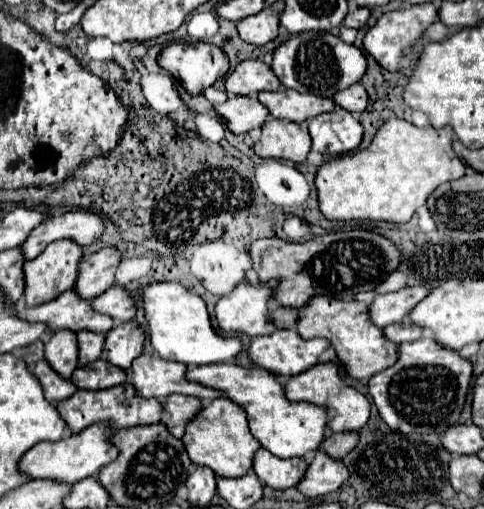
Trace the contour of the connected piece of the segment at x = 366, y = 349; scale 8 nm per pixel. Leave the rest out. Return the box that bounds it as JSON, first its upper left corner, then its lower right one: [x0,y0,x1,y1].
[298,297,396,381]

